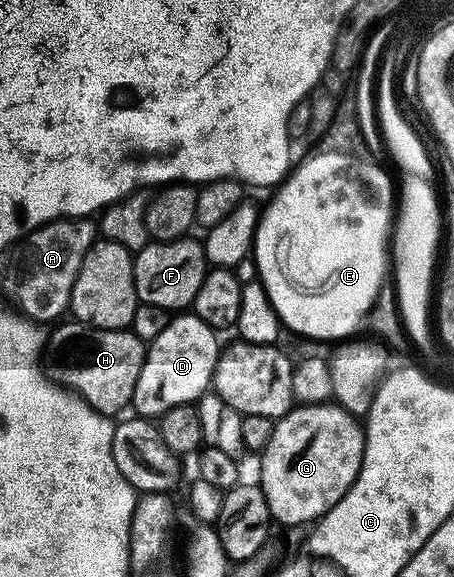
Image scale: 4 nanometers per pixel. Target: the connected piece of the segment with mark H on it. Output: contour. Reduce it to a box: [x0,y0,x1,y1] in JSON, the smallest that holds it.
[40,319,147,415]

